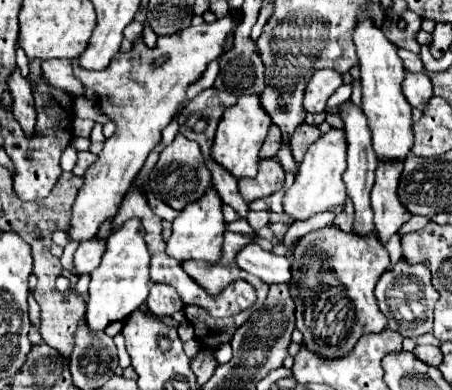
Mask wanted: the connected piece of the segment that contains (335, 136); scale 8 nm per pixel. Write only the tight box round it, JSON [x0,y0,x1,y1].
[283,129,347,219]

